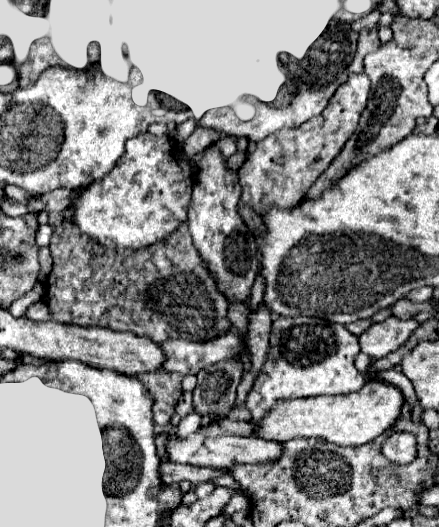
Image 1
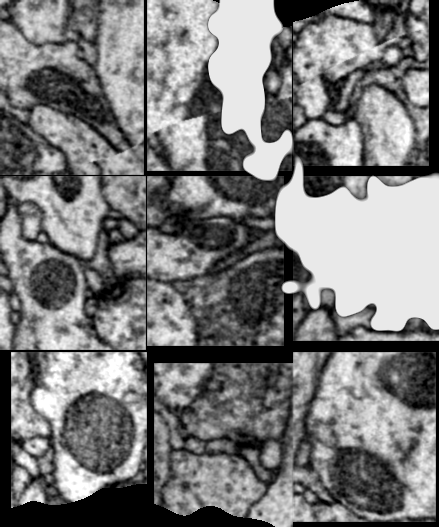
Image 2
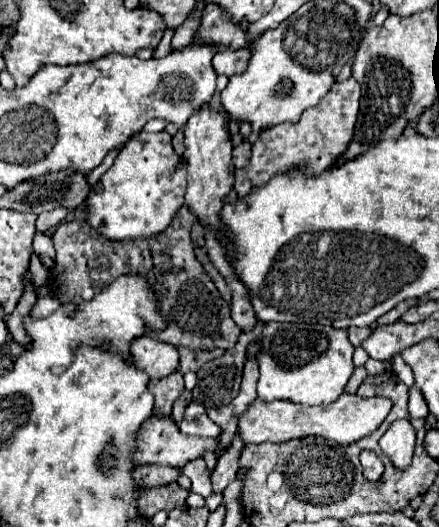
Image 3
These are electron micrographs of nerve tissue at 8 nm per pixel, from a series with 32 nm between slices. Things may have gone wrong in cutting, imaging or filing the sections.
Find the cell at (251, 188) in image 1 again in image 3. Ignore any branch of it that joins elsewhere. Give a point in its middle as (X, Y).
(322, 134)

